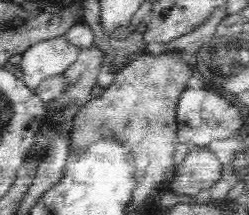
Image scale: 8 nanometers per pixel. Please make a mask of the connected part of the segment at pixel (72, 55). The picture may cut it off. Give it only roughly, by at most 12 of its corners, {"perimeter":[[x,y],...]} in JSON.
{"perimeter":[[67,33],[21,53],[22,81],[32,90],[62,74],[82,47]]}

